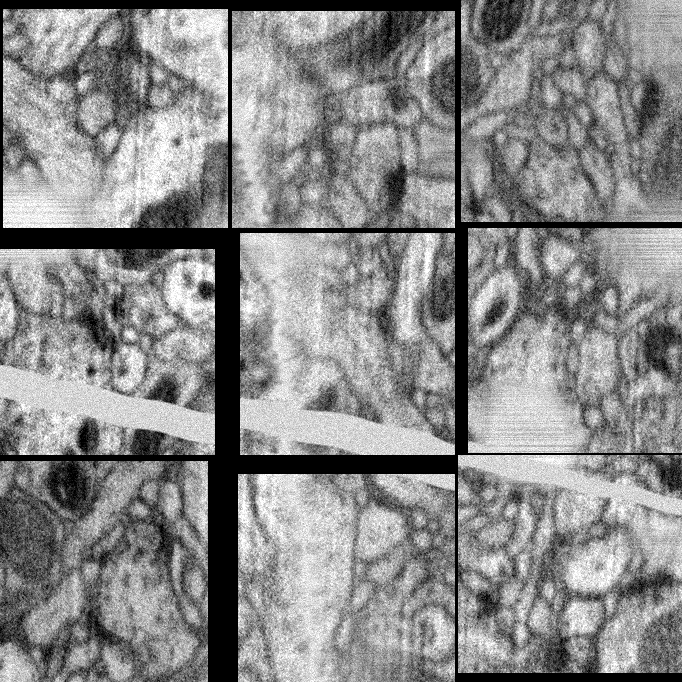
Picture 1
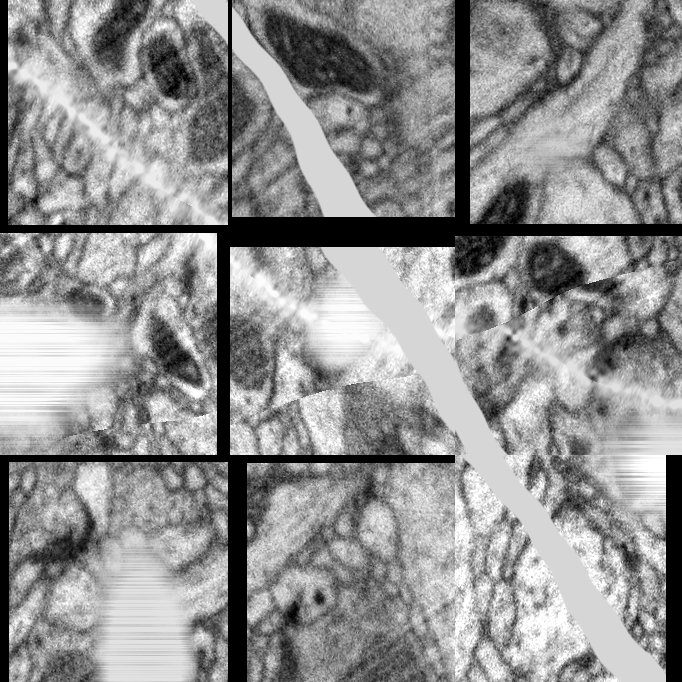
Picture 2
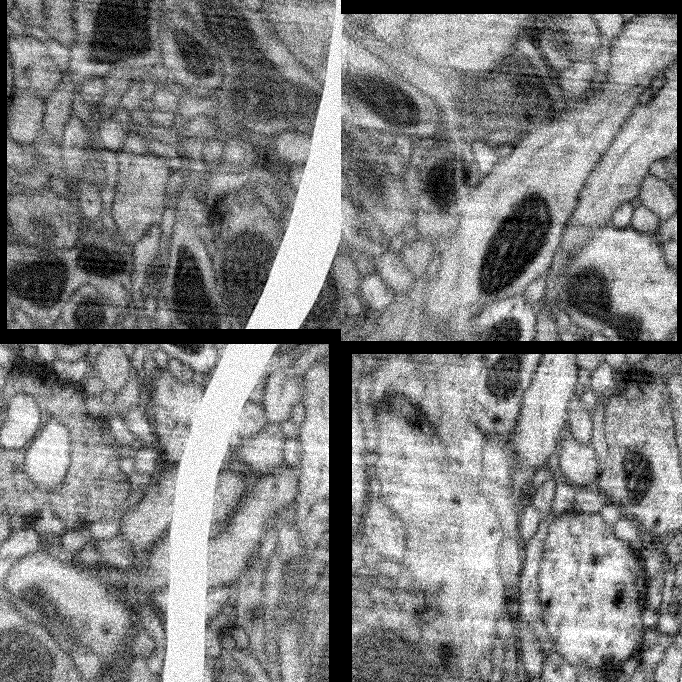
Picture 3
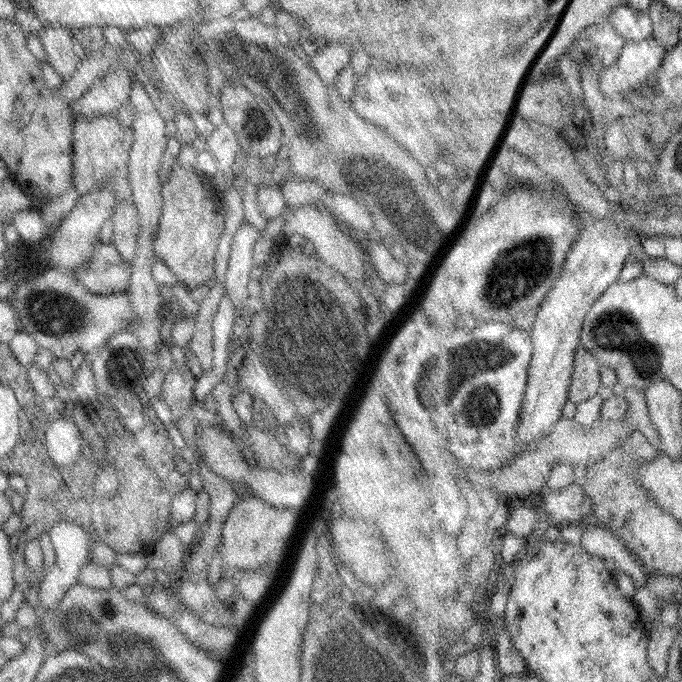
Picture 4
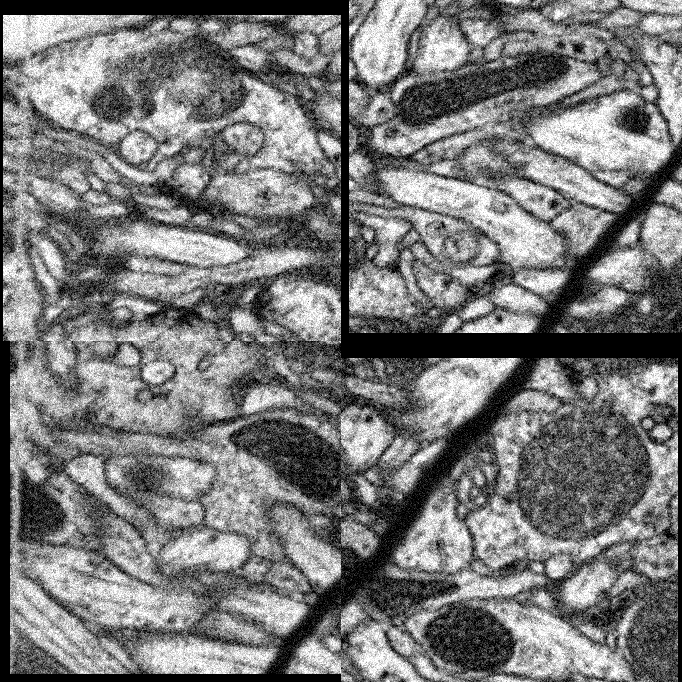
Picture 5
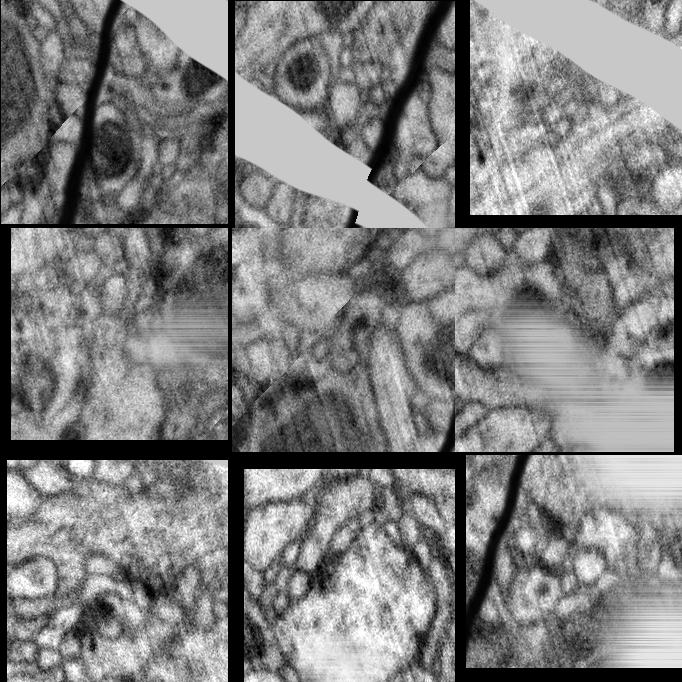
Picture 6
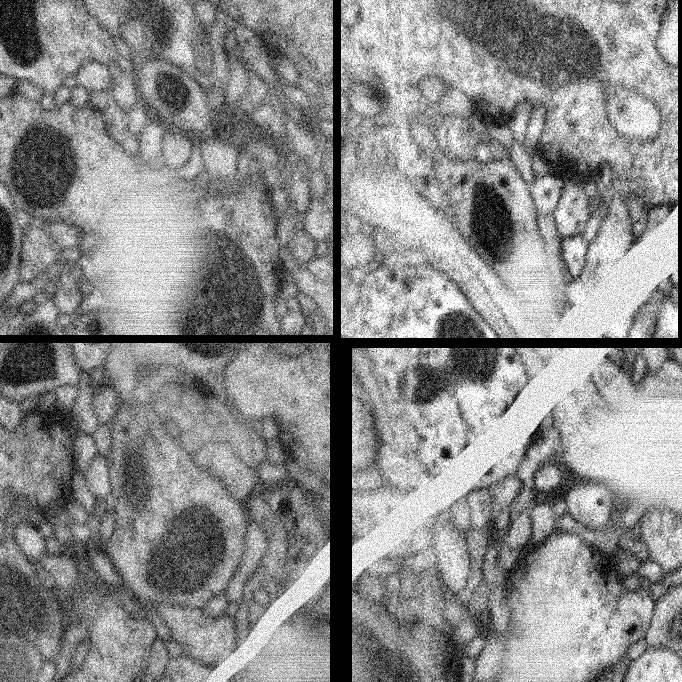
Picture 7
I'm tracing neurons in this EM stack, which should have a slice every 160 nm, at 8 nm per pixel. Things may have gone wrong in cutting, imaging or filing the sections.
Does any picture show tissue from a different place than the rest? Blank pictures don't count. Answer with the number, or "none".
5

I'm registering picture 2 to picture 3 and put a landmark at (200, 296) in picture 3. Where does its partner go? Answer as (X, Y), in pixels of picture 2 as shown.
(172, 336)

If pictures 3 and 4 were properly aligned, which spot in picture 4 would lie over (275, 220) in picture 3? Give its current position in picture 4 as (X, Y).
(337, 287)

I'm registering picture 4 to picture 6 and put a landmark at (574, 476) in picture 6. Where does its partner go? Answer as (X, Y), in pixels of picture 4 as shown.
(123, 490)

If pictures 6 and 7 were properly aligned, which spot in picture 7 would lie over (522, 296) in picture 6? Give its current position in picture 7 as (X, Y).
(572, 285)

